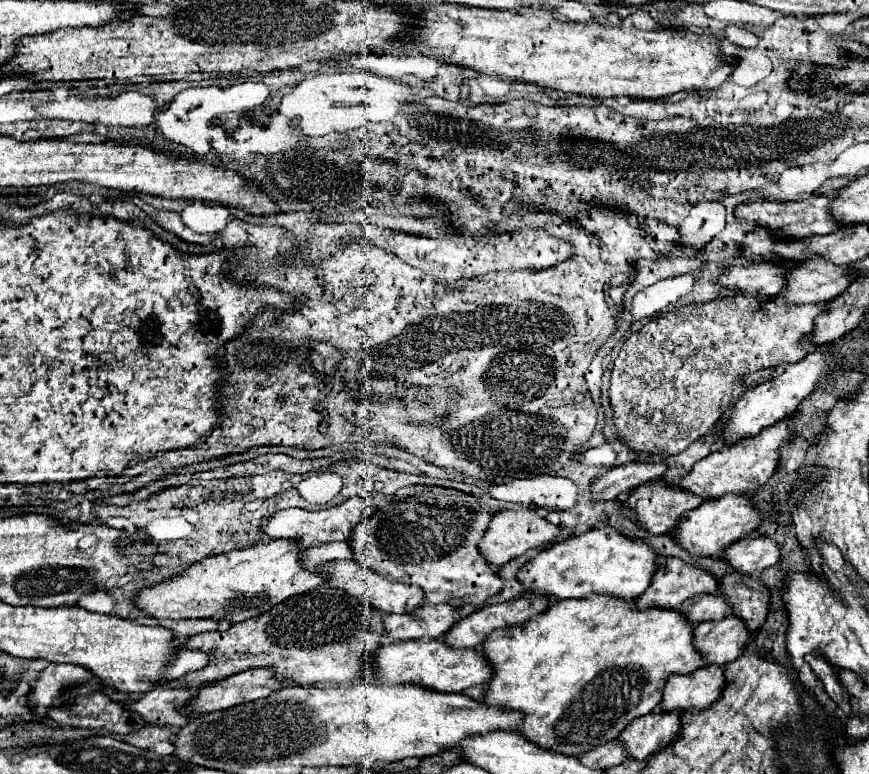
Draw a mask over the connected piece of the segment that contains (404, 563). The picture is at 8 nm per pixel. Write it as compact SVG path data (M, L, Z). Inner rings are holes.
M409 485L395 493L389 511L365 517L349 545L355 561L365 569L375 569L375 573L383 573L395 581L419 585L425 591L425 603L477 607L503 589L503 579L493 573L491 563L479 549L491 519L493 513L487 505L477 505L475 497L461 491Z

